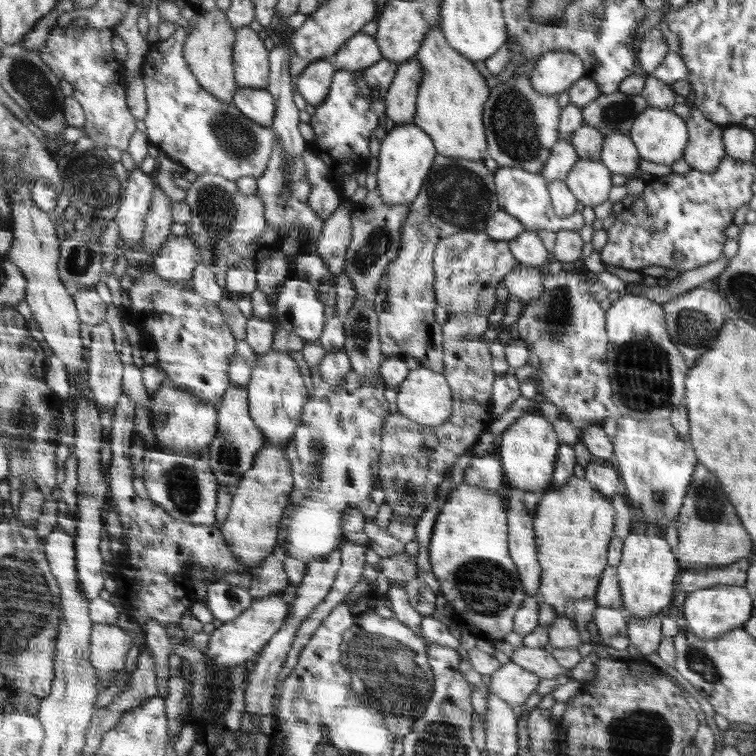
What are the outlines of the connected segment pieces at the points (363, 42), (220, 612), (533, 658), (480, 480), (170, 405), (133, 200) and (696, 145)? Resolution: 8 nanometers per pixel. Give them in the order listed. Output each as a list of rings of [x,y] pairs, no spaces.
[[[362,32],[348,40],[335,56],[336,64],[340,66],[340,69],[350,70],[350,72],[364,70],[382,59],[376,40],[373,36],[367,36]]]
[[[217,581],[208,587],[207,606],[214,618],[223,623],[238,618],[254,599],[249,590],[236,587],[228,582]]]
[[[516,647],[510,658],[514,664],[524,667],[524,670],[534,672],[540,680],[555,678],[568,669],[556,662],[552,654],[544,651],[544,648]]]
[[[492,454],[474,457],[464,472],[464,481],[486,490],[499,490],[504,471],[498,457]]]
[[[168,378],[162,388],[154,395],[153,422],[158,446],[192,455],[209,451],[218,432],[219,411],[217,406],[206,404],[188,390],[182,390]]]
[[[138,167],[132,172],[125,196],[120,202],[117,216],[114,218],[121,228],[121,236],[125,241],[125,250],[142,248],[147,228],[147,218],[152,208],[154,191],[158,185],[150,173]]]
[[[690,100],[688,105],[690,107],[690,118],[688,118],[690,140],[684,151],[684,160],[692,169],[711,173],[727,155],[723,144],[723,126],[704,118],[700,109]]]

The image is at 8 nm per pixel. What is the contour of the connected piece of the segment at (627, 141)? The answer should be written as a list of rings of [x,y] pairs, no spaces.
[[[616,132],[603,140],[599,160],[607,166],[608,170],[612,170],[612,174],[622,174],[622,176],[636,174],[640,166],[640,158],[629,135]]]

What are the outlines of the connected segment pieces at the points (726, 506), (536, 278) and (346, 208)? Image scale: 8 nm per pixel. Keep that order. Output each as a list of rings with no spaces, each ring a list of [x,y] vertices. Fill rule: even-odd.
[[[696,464],[694,468],[692,482],[688,485],[675,525],[679,538],[676,544],[676,558],[679,558],[679,566],[684,569],[718,569],[752,554],[750,536],[734,514],[726,492],[720,488],[718,478],[708,472],[702,464]]]
[[[520,265],[503,278],[504,286],[516,302],[534,302],[542,295],[542,279],[545,270],[536,266]]]
[[[341,202],[325,220],[323,233],[316,244],[318,256],[324,260],[328,270],[338,277],[345,268],[346,251],[351,240],[352,207],[354,202]]]

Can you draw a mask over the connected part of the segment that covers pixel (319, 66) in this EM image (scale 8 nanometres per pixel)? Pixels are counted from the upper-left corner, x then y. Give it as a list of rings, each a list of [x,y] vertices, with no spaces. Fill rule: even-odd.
[[[329,59],[310,63],[298,76],[296,88],[306,103],[316,108],[330,96],[331,82],[337,72]]]

